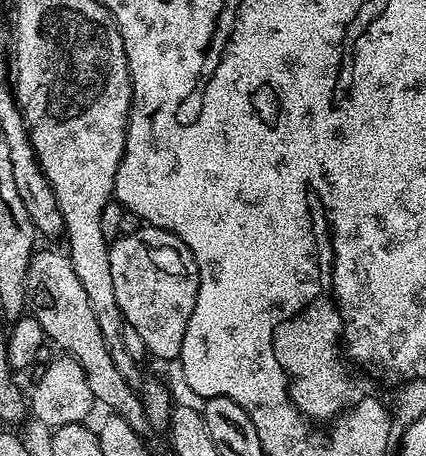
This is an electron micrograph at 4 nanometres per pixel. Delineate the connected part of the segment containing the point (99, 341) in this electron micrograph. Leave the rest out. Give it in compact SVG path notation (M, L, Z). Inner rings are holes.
M52 249L36 251L26 271L25 299L27 312L42 327L45 338L49 342L56 341L57 350L75 359L86 371L86 383L90 383L90 391L97 402L109 405L111 412L120 416L145 439L153 436L152 424L144 414L144 402L141 394L122 379L118 367L114 367L114 359L110 359L110 351L106 347L106 339L102 339L102 330L98 327L98 319L90 307L90 299L86 299L86 291L82 283L78 283L78 275L74 275L74 267L63 252L55 253Z

